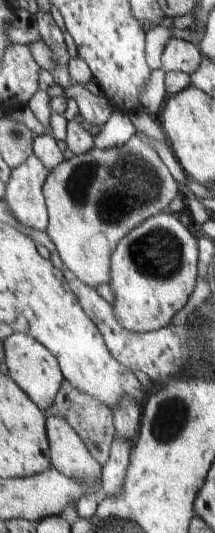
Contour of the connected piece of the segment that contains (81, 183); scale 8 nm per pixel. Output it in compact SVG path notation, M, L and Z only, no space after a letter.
M135 132L124 144L119 144L118 146L113 146L110 148L94 147L89 153L84 153L83 155L74 155L72 158L63 161L62 164L59 164L49 175L44 187L46 194L46 202L48 205L48 212L50 215L50 224L48 225L48 234L51 236L51 239L55 242L56 248L60 259L64 267L69 268L83 283L86 283L88 286L97 289L103 284L109 284L112 278L111 268L112 268L112 255L114 254L115 248L119 245L119 242L133 229L138 225L141 225L144 221L147 221L150 217L156 216L161 212L168 211L171 201L177 197L177 194L180 193L179 185L177 181L173 179L169 167L161 161L157 149L147 143L139 132Z

